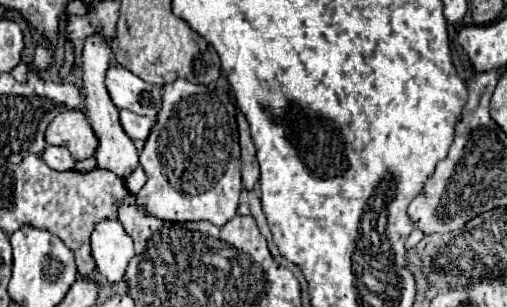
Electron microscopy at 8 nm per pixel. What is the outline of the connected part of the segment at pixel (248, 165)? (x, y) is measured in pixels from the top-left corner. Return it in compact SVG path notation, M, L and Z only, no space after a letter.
M238 113L238 127L240 127L240 147L242 147L242 185L246 191L252 191L260 179L260 167L256 161L256 149L250 139L250 129L242 113Z

